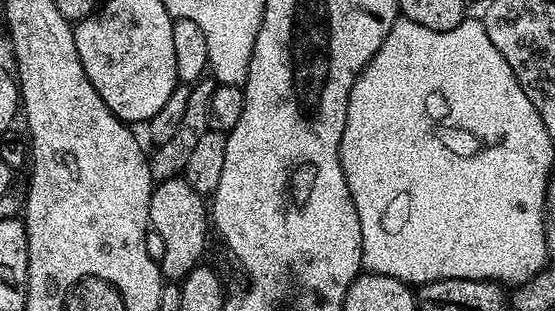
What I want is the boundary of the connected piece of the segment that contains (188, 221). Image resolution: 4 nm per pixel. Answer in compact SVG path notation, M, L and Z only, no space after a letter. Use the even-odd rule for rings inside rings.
M183 176L171 177L159 182L153 188L148 219L151 228L160 236L164 244L164 258L159 258L158 264L161 274L169 282L179 282L186 274L201 264L204 248L210 237L210 209L205 198Z

